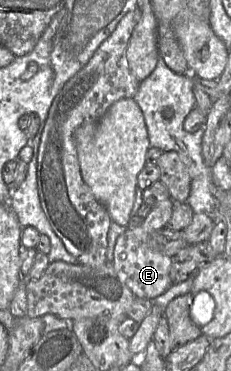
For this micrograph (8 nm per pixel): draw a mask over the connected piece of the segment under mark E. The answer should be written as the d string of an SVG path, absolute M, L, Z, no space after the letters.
M171 198L162 201L158 206L151 209L140 226L127 229L117 238L111 266L135 297L153 300L162 295L172 285L175 285L172 284L170 279L171 257L154 251L148 245L148 237L152 232L167 227L173 208L174 202Z

